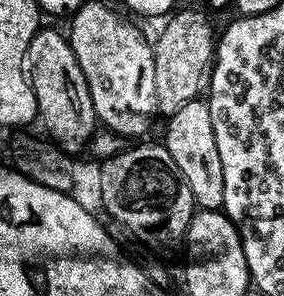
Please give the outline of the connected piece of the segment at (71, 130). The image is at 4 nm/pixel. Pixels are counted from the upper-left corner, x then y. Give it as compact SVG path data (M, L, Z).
M40 28L29 43L25 65L29 70L30 87L37 99L37 117L47 128L46 136L67 153L82 154L79 152L88 148L91 136L95 134L97 118L87 80L81 71L81 63L77 63L77 55L73 55L70 40L55 29Z

